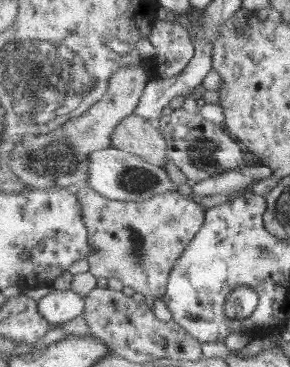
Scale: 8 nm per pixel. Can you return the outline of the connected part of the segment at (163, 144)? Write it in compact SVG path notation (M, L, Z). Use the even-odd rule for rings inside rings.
M137 114L126 117L114 131L112 146L142 156L146 161L166 169L168 142L161 128L154 127Z

